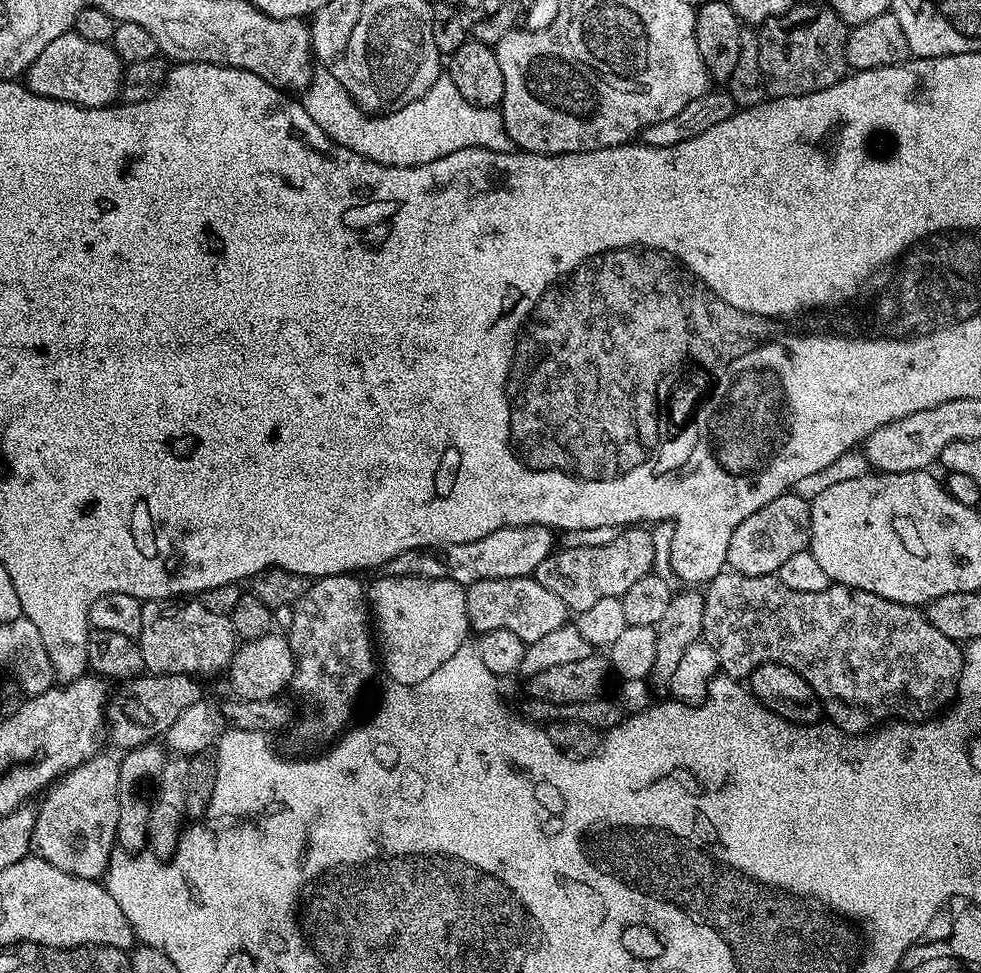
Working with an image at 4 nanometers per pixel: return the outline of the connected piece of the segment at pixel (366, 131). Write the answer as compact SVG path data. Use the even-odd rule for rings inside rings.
M317 67L312 73L312 80L308 87L302 93L302 103L306 114L310 114L310 118L314 118L314 122L318 122L318 126L322 126L322 130L334 142L338 142L342 146L346 146L346 150L354 150L354 154L362 154L362 158L370 158L379 164L385 164L387 168L413 168L419 164L426 162L434 162L438 158L442 158L446 154L454 154L454 150L466 150L467 148L489 148L495 152L510 152L513 151L514 145L512 139L508 137L506 126L503 118L500 117L499 111L495 108L479 108L470 102L466 102L466 98L462 98L462 94L458 94L458 86L454 86L454 82L447 74L441 74L434 82L434 86L430 86L430 90L426 90L426 94L418 102L410 102L410 106L402 106L402 110L397 112L386 112L383 114L369 114L363 108L357 106L348 95L348 92L342 86L342 82L338 82L338 78L334 78L334 74L330 74L326 69Z

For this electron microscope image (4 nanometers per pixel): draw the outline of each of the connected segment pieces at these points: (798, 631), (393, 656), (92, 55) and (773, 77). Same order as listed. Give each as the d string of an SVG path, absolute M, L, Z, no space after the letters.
M725 570L719 572L718 575L713 578L713 580L707 581L706 588L708 588L708 593L703 593L702 596L702 611L704 613L704 630L702 633L703 643L708 644L713 650L714 654L720 659L720 668L722 669L723 675L730 676L733 678L748 678L751 677L752 672L760 664L781 664L782 666L788 666L790 670L794 670L798 674L802 674L802 678L806 678L806 682L812 687L812 694L815 699L819 700L821 705L823 705L823 713L828 714L854 714L855 718L858 720L880 720L876 722L888 722L895 718L897 721L904 722L923 722L929 718L935 717L937 715L936 708L939 710L944 710L949 707L955 701L958 695L958 685L960 683L960 671L964 668L964 653L962 651L961 645L955 640L946 638L946 634L940 633L935 626L930 626L927 615L919 607L913 606L911 604L899 604L898 602L890 602L886 598L882 598L878 594L870 594L866 590L861 588L847 588L845 584L837 584L835 582L829 583L826 590L818 590L818 594L802 594L799 590L790 590L790 586L782 586L782 582L776 575L774 576L747 576L746 574L738 574L731 570Z
M381 576L372 585L367 585L366 599L370 605L371 619L374 621L374 640L378 645L382 668L388 671L387 679L393 684L426 682L426 678L430 678L430 674L434 674L438 666L454 658L454 654L458 654L458 646L462 646L469 639L465 585L455 584L453 580L435 580L421 576Z
M73 30L62 34L62 38L54 38L54 42L34 58L26 73L26 86L42 98L77 104L80 108L106 108L120 96L124 69L111 43L90 42L90 38L82 38Z
M797 2L790 10L780 16L772 16L759 25L760 38L760 69L764 75L764 87L773 97L806 96L818 90L826 90L844 79L849 71L846 58L846 42L850 28L836 11L827 3L804 4Z

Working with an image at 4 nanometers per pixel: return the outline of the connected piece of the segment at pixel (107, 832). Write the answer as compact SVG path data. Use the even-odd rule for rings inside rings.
M97 754L77 768L71 768L47 789L40 812L38 808L35 813L36 825L32 831L35 851L43 860L58 866L58 870L95 881L99 881L108 871L108 863L117 847L116 831L118 830L118 810L120 809L118 806L120 766L115 759L111 760L110 757L104 755Z

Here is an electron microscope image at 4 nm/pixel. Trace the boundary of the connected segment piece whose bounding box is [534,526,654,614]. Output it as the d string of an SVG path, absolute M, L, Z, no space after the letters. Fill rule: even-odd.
M628 526L606 546L553 550L534 575L546 590L562 598L569 613L579 614L582 610L590 610L590 606L602 598L624 596L638 578L653 571L653 562L654 538L651 531L644 526Z

